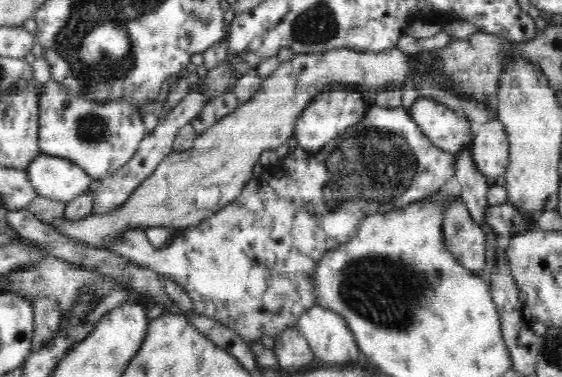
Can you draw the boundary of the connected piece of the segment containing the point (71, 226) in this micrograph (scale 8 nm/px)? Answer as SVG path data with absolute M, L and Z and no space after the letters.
M394 47L382 52L354 51L350 48L341 50L322 51L320 54L298 54L294 58L282 61L272 75L261 82L260 90L253 94L250 100L244 101L235 108L228 116L217 121L203 133L195 138L191 148L185 151L172 151L163 158L158 166L152 171L152 176L142 181L140 188L132 192L132 196L122 208L110 212L110 214L91 214L82 220L60 219L54 226L56 231L69 236L94 249L106 249L109 241L118 239L129 229L146 229L160 226L172 229L186 229L197 227L206 218L222 210L226 204L232 204L234 199L242 194L242 190L252 180L252 168L259 168L259 158L266 151L276 150L287 144L287 140L294 136L295 124L302 111L318 93L327 86L348 87L358 92L368 90L380 90L386 84L396 84L412 74L412 60L408 55Z

